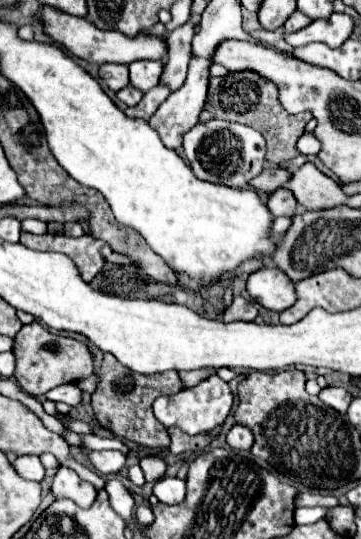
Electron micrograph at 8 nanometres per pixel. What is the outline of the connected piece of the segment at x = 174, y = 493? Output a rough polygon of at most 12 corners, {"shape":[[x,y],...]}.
{"shape":[[164,476],[154,482],[154,496],[164,504],[184,500],[186,484]]}

